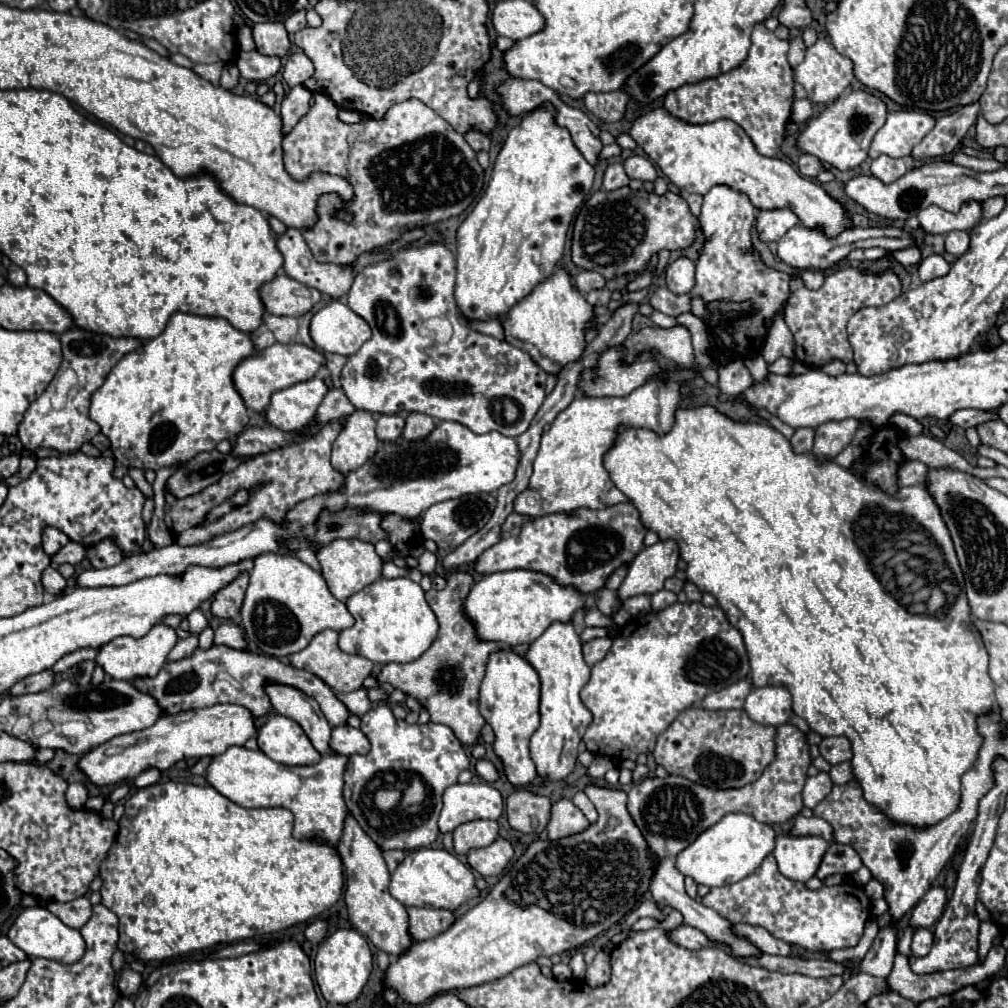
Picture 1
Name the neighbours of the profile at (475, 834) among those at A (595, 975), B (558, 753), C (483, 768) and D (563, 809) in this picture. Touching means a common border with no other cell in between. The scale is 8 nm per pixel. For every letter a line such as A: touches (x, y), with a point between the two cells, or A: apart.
A: apart
B: apart
C: apart
D: apart

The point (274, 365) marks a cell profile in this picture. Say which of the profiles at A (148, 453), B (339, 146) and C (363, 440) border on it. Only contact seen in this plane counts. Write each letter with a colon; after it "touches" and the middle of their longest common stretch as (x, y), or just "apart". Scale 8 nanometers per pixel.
A: touches (235, 384)
B: apart
C: apart

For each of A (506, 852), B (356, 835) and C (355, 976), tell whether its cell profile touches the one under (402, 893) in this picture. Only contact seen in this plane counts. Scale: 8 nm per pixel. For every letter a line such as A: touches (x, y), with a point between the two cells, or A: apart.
A: touches (472, 869)
B: touches (392, 895)
C: apart

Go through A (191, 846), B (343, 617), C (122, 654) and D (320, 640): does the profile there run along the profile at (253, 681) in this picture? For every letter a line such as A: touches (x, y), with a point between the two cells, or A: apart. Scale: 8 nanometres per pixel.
A: apart
B: touches (275, 657)
C: touches (150, 677)
D: touches (313, 675)

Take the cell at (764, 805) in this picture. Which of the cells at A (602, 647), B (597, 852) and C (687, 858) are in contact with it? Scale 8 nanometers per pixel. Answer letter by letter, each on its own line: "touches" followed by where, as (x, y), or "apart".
A: apart
B: touches (639, 828)
C: touches (721, 818)

